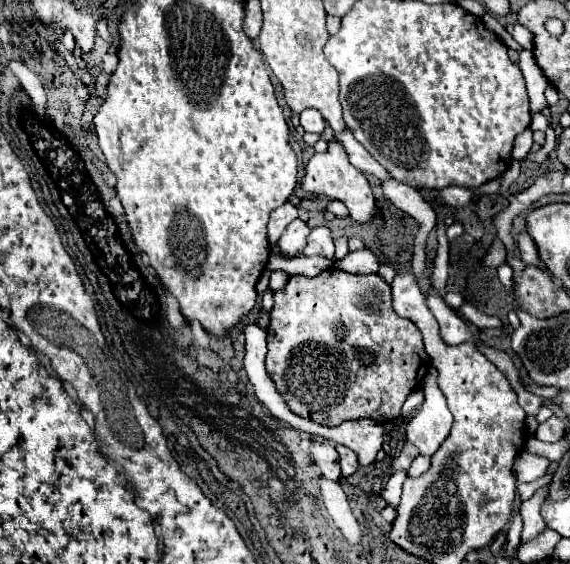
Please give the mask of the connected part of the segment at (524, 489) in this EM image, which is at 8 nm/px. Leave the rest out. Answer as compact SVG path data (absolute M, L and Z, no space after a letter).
M544 475L544 477L540 477L540 479L532 481L532 483L518 483L518 493L520 493L522 501L530 499L530 497L532 497L532 495L534 495L538 489L546 487L546 485L550 483L550 477L552 477L552 475Z

